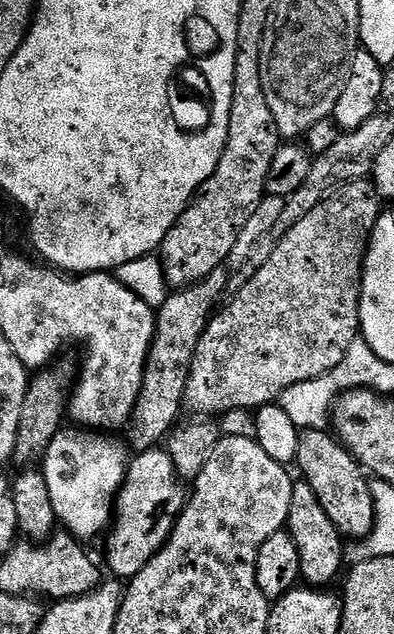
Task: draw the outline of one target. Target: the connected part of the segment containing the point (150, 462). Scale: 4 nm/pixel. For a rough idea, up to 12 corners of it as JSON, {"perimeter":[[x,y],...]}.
{"perimeter":[[161,447],[129,461],[105,567],[130,581],[168,542],[188,492]]}

